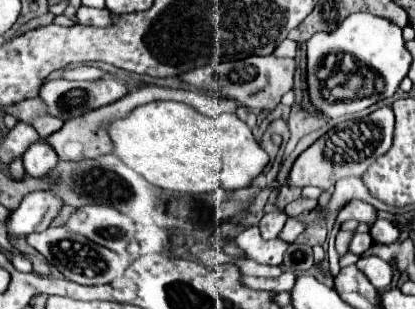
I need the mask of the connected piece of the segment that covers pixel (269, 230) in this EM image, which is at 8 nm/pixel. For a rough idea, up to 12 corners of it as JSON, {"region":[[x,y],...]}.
{"region":[[283,211],[265,213],[259,221],[263,239],[275,239],[285,225]]}

